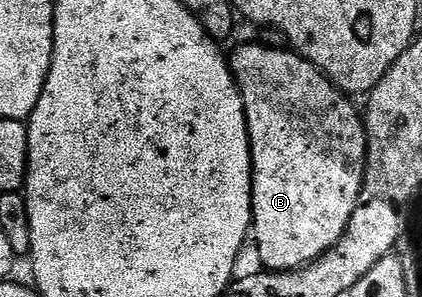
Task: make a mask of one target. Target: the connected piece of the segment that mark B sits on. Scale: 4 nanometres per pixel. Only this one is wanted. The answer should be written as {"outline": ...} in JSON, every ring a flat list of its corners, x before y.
{"outline":[[241,45,234,53,231,53,229,68,232,69,233,77,237,80,239,91,243,95,251,151,253,152,253,228,251,237,254,242,257,240,257,253,267,268,292,271,303,269,312,261,318,261,327,250,335,247,335,243,339,243,339,239,347,231,347,225,351,223,351,215,361,198,361,188,365,182,365,155,369,151,369,144,365,138,365,122,362,114,349,102,352,100,300,53,285,49,272,49,269,45]]}

